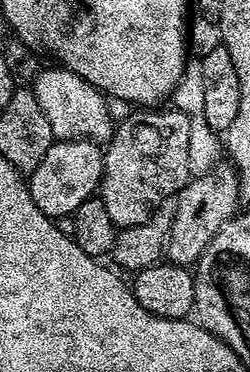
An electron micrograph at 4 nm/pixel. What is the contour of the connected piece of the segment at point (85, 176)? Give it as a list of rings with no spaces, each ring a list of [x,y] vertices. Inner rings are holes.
[[[58,140],[28,176],[32,202],[48,217],[71,215],[99,191],[103,155],[103,149],[93,140]]]

